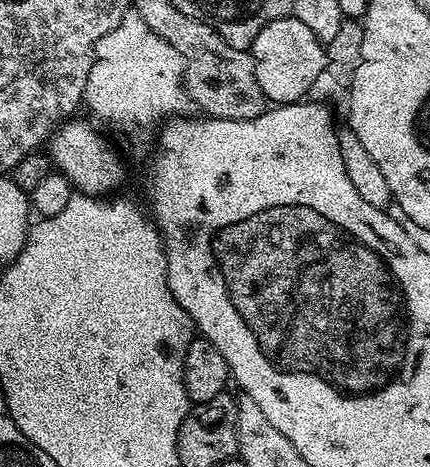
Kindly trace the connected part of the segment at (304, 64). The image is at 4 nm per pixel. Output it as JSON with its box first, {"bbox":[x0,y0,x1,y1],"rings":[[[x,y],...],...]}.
{"bbox":[250,17,325,105],"rings":[[[294,17],[270,21],[270,25],[266,25],[266,29],[258,33],[258,37],[254,37],[250,54],[254,65],[254,77],[258,79],[265,100],[272,105],[301,102],[307,96],[304,94],[325,74],[325,44],[319,43],[314,33],[310,33],[310,29],[306,29],[306,25],[302,25],[302,21]]]}

